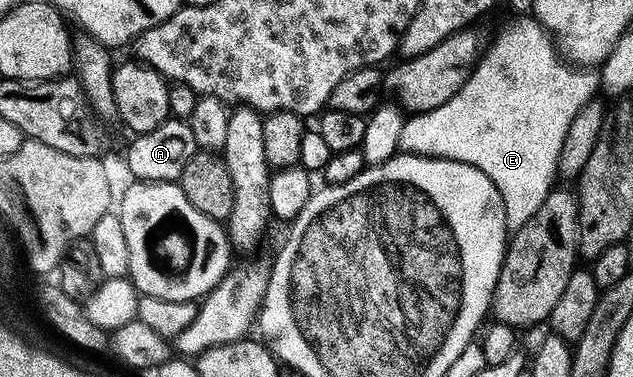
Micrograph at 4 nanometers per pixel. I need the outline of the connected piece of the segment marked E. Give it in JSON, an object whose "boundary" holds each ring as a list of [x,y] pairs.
{"boundary":[[[527,16],[514,18],[509,25],[501,27],[500,34],[493,41],[491,38],[490,44],[485,48],[483,57],[476,63],[476,70],[472,72],[470,79],[466,79],[466,83],[460,88],[458,95],[454,95],[454,99],[446,99],[446,103],[442,103],[442,107],[434,107],[434,111],[409,116],[405,120],[399,143],[399,148],[405,153],[416,153],[420,157],[441,157],[447,161],[461,161],[470,164],[471,167],[478,167],[478,171],[482,171],[482,175],[488,175],[497,185],[497,189],[502,195],[504,210],[508,216],[508,227],[512,231],[521,229],[526,223],[526,219],[530,219],[530,215],[534,215],[534,211],[538,211],[538,207],[542,207],[546,195],[552,192],[554,182],[557,180],[558,155],[562,151],[562,139],[566,139],[566,131],[570,128],[570,119],[574,119],[574,115],[578,115],[580,108],[586,102],[593,100],[600,89],[599,72],[588,67],[577,67],[565,60],[558,52],[548,30],[536,20],[535,16]]]}

